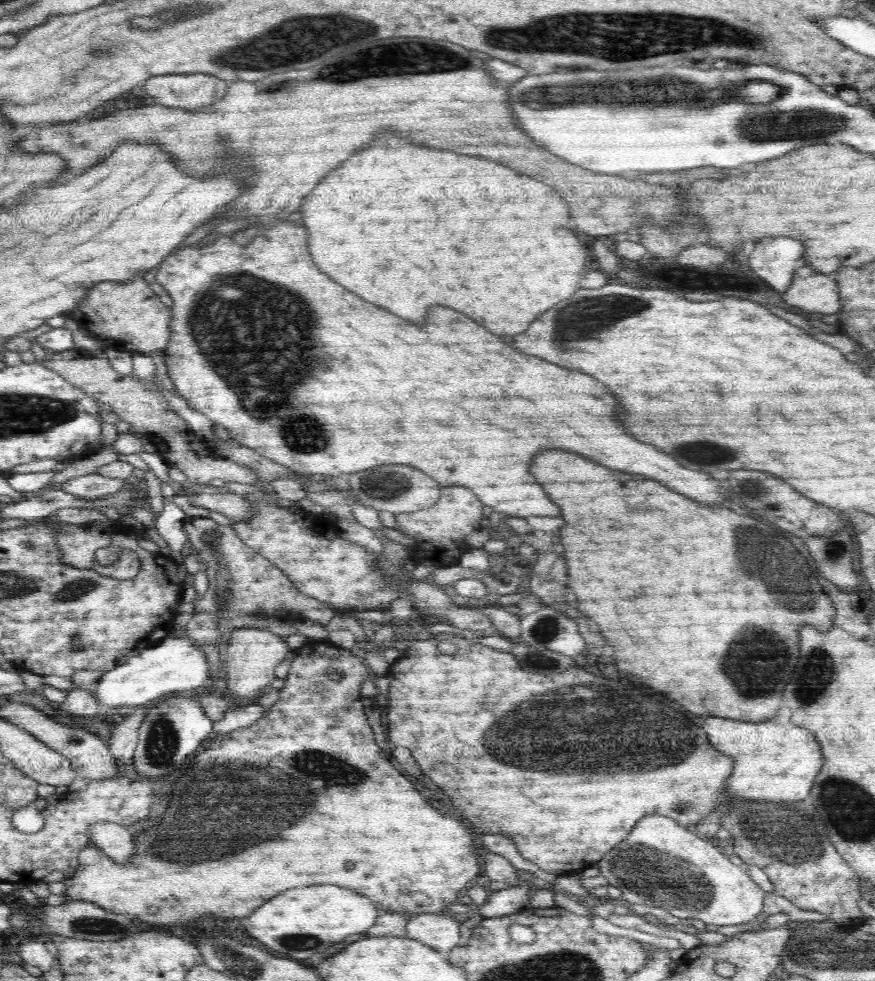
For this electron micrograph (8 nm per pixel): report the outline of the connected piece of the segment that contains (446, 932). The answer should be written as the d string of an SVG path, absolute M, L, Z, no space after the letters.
M419 914L406 922L408 938L422 942L441 954L457 946L460 940L460 923L442 914Z

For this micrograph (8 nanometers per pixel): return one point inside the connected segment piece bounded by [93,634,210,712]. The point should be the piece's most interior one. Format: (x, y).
(177, 665)

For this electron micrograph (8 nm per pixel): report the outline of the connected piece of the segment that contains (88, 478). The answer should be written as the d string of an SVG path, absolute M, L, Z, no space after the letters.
M94 473L63 482L62 490L86 500L96 500L124 490L127 483L119 478L108 478L100 475L100 473Z

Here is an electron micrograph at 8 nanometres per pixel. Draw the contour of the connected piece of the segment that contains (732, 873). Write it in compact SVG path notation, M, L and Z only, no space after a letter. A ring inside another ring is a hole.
M646 816L620 846L608 850L596 865L611 886L623 891L621 902L624 905L660 907L681 921L684 918L696 918L716 926L738 926L754 922L764 910L765 892L751 880L747 871L734 865L720 848L714 848L706 838L692 830L694 827L684 828L668 817Z

